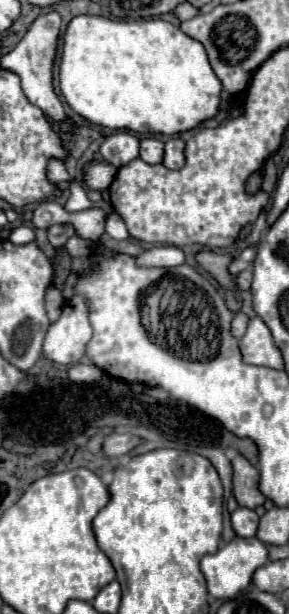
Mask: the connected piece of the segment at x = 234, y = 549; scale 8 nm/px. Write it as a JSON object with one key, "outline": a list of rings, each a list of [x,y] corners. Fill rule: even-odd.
{"outline":[[[234,538],[224,548],[220,548],[216,554],[206,554],[200,562],[200,568],[204,572],[204,578],[208,582],[208,592],[214,598],[234,598],[238,592],[242,592],[250,580],[256,568],[264,566],[268,562],[268,546],[260,542],[258,538]]]}

